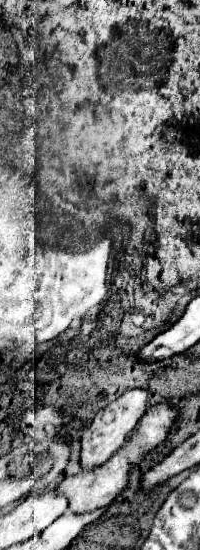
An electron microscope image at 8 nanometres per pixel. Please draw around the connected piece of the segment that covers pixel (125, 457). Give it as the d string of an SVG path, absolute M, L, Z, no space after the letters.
M161 403L159 407L147 411L141 417L137 431L119 451L113 453L113 457L107 463L103 463L95 471L81 471L77 475L65 477L57 485L57 493L65 493L65 497L69 497L69 511L71 513L93 513L93 509L107 507L127 487L127 477L129 477L129 469L133 467L133 463L141 463L143 455L149 453L153 447L157 447L167 437L167 431L173 425L175 417L177 417L177 411L173 411L169 403Z

